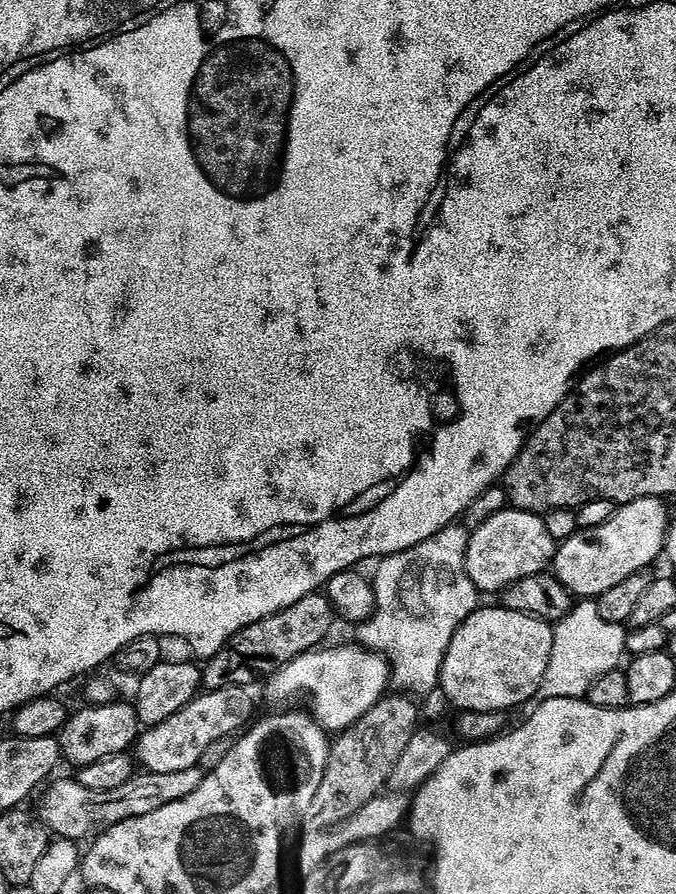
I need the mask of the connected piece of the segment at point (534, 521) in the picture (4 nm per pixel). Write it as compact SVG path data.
M505 506L501 512L496 512L493 516L488 516L475 529L471 529L468 537L468 549L464 557L466 558L466 570L474 582L474 586L481 594L499 594L511 584L516 584L522 578L533 576L545 571L551 565L552 559L556 557L558 547L557 537L552 537L550 529L544 525L545 517L535 512L523 512L520 508Z

